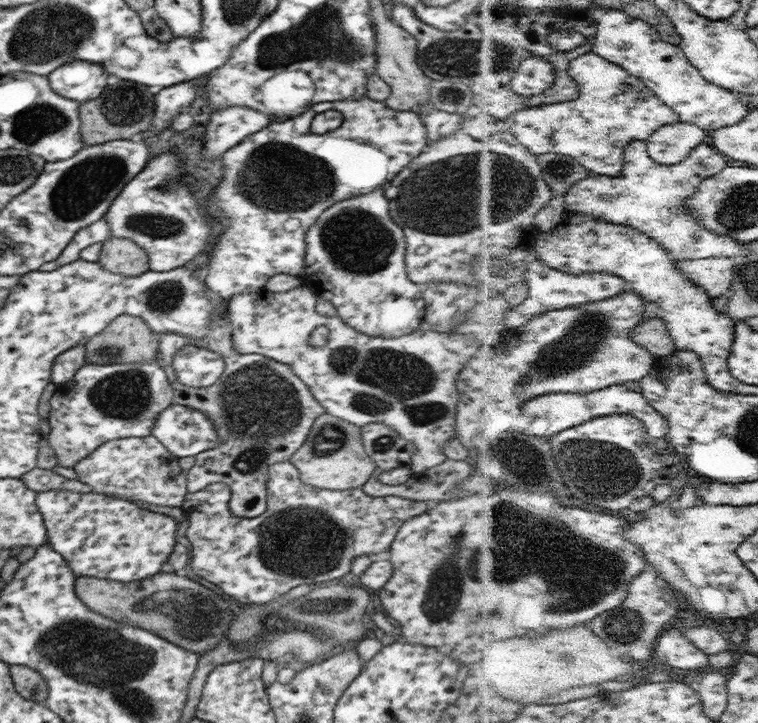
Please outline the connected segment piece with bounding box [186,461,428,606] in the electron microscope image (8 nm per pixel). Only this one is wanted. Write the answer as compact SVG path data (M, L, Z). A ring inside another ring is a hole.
M291 461L271 464L266 486L264 514L240 518L236 528L228 528L228 512L220 506L220 483L194 492L216 496L218 502L204 498L204 512L202 504L192 504L187 514L192 572L244 604L266 606L297 586L316 585L348 574L357 556L389 551L403 522L428 508L426 501L371 497L360 486L342 491L314 488L300 480Z

